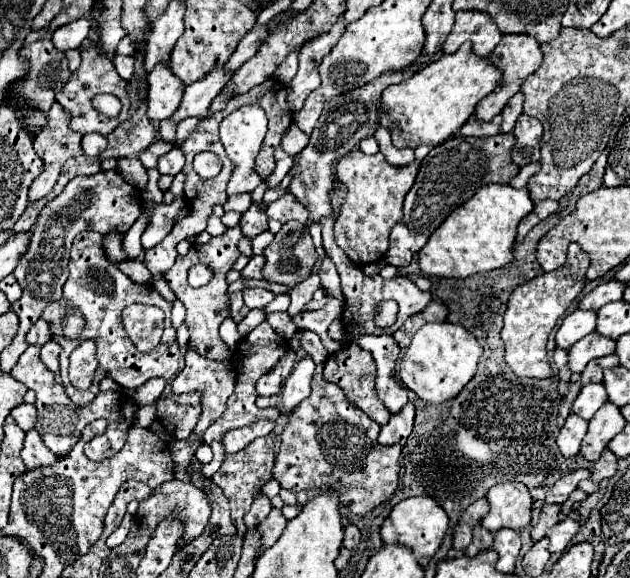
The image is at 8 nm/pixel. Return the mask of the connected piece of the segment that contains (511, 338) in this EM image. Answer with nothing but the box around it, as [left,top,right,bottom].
[501,243,587,379]

